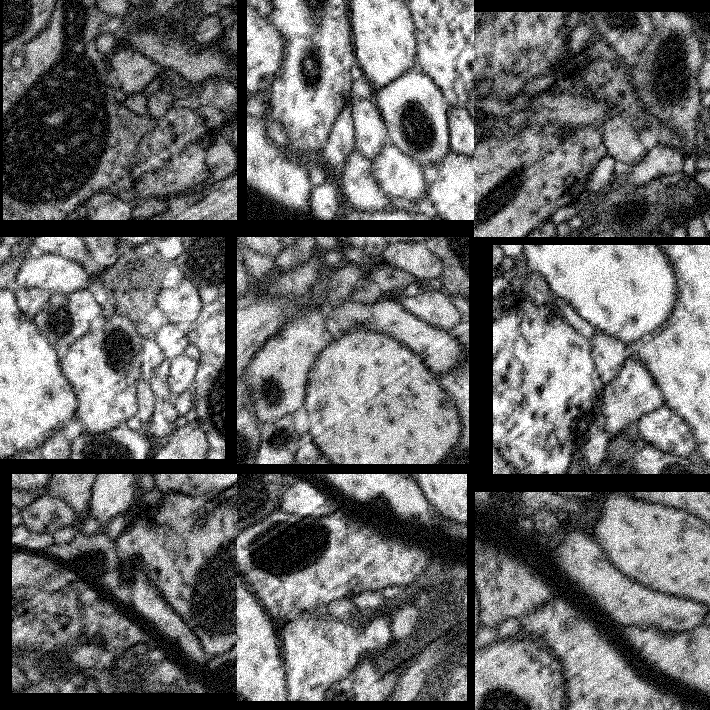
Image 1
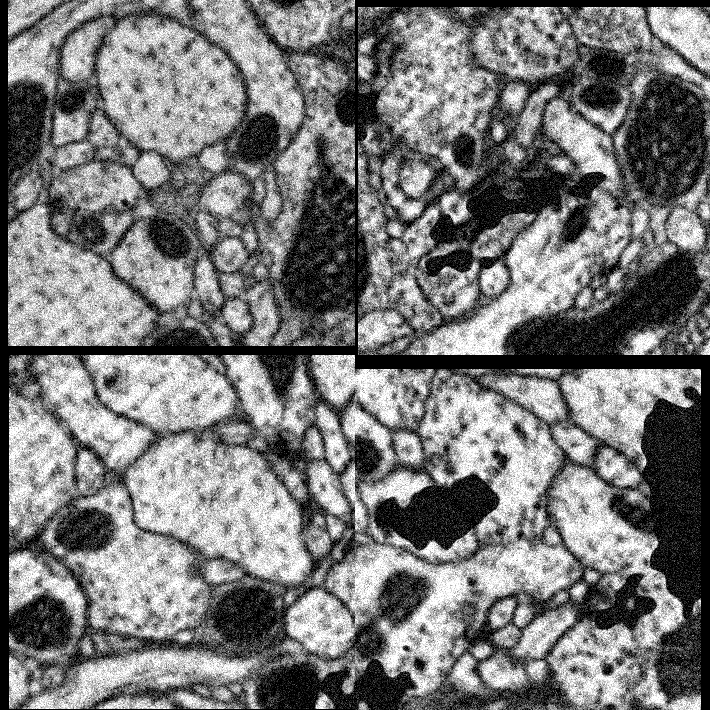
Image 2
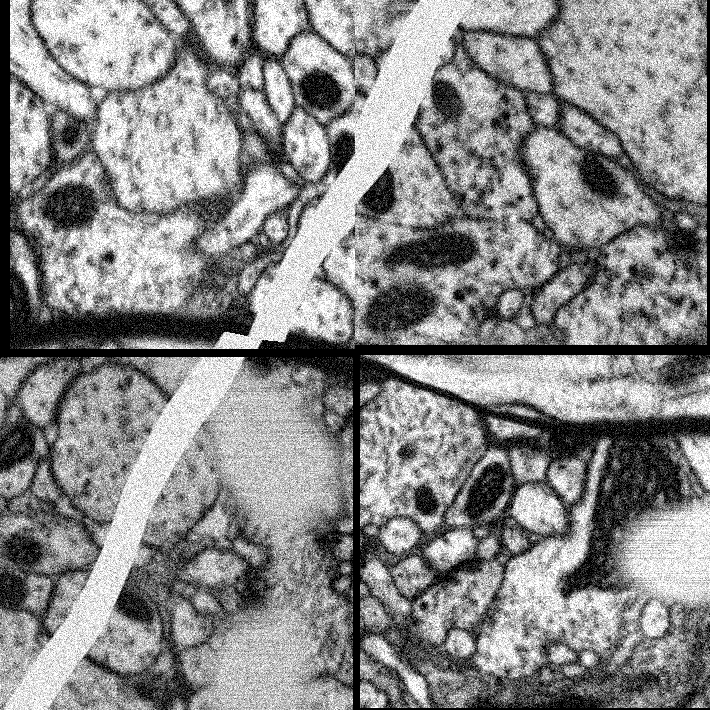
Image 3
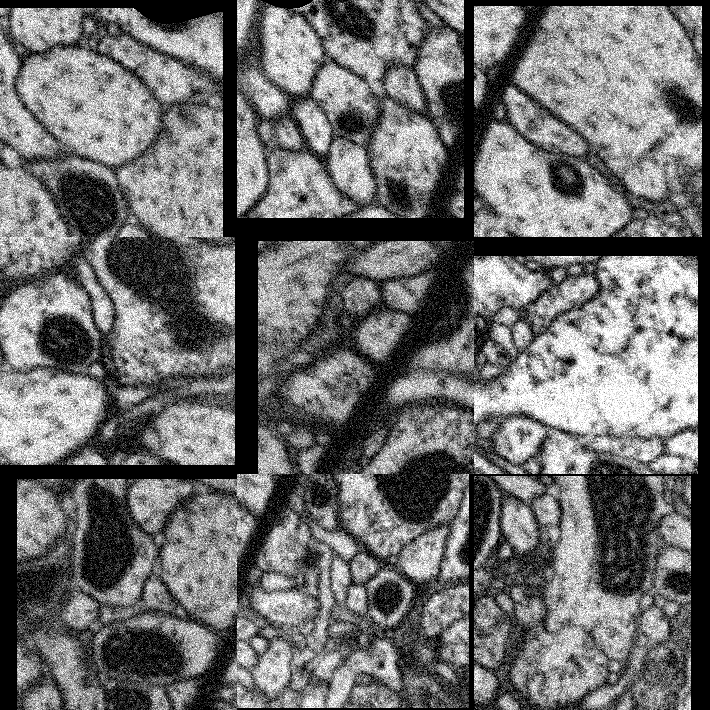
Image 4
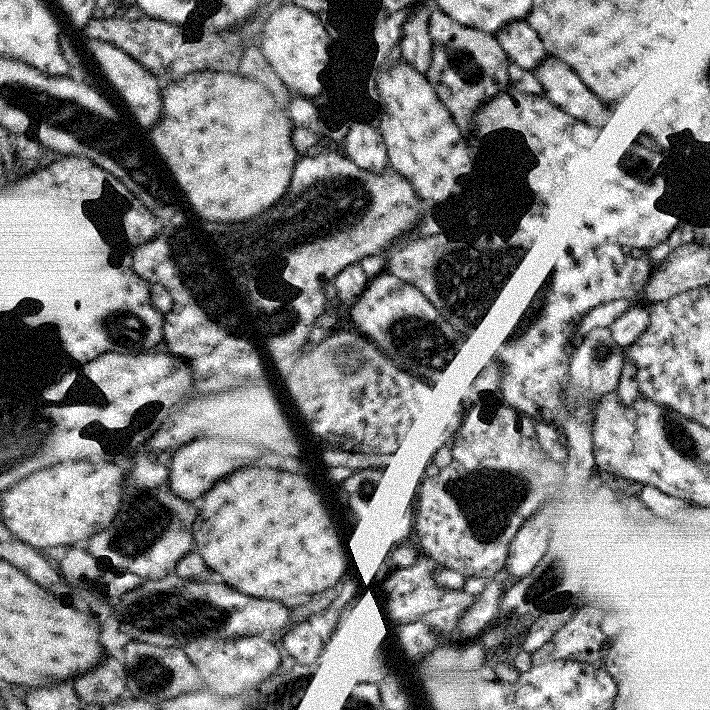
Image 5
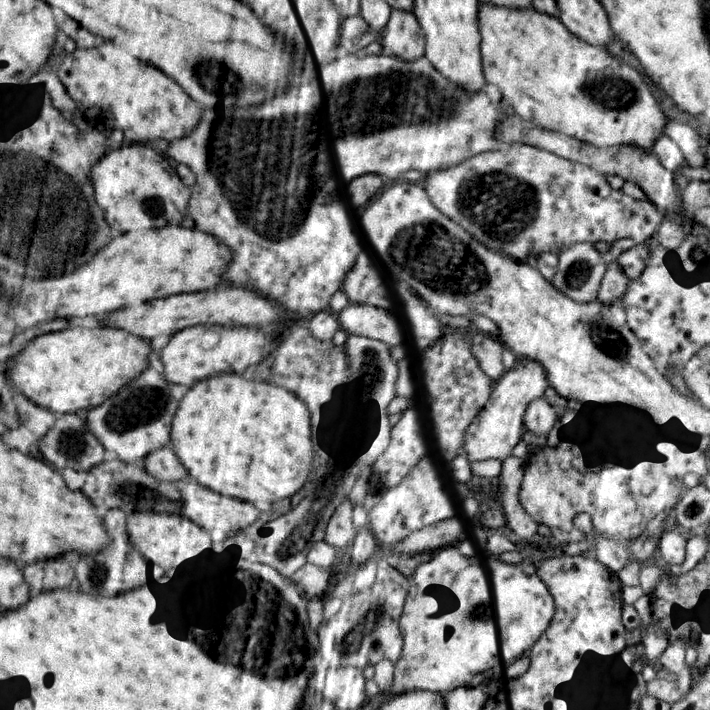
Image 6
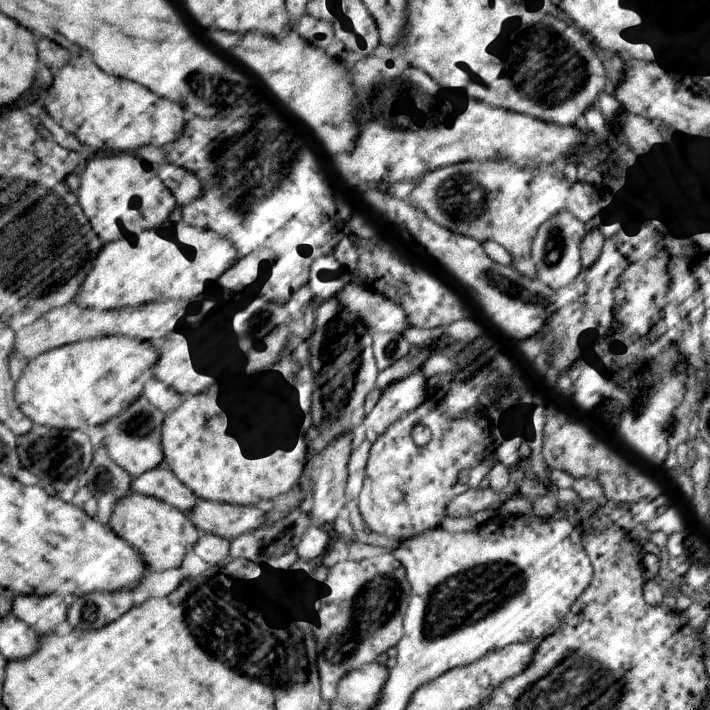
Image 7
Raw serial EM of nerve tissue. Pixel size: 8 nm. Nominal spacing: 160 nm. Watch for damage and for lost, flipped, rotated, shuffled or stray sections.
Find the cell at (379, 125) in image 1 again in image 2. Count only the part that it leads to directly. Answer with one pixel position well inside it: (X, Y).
(326, 420)

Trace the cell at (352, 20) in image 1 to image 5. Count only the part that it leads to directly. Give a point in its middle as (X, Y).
(293, 39)

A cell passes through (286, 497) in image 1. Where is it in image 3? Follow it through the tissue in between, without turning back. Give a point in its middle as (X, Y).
(314, 311)

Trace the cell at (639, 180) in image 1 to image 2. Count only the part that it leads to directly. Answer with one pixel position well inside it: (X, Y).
(683, 228)

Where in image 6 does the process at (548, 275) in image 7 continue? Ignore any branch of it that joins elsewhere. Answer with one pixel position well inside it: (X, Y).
(580, 271)

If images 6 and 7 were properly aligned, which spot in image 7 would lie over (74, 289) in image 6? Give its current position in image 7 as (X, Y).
(53, 302)

